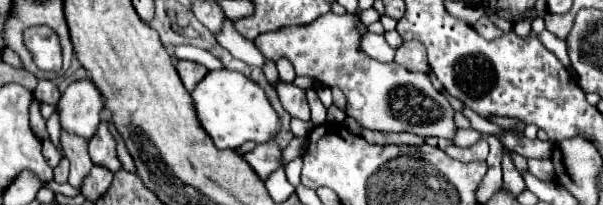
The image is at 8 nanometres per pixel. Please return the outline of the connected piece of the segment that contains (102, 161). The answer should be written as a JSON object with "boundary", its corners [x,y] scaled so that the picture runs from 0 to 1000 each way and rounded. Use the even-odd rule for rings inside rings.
{"boundary":[[[174,576],[167,585],[158,663],[148,683],[148,761],[151,761],[151,790],[158,810],[177,820],[181,839],[194,839],[201,820],[201,800],[194,780],[194,751],[191,751],[187,663],[181,663]]]}

